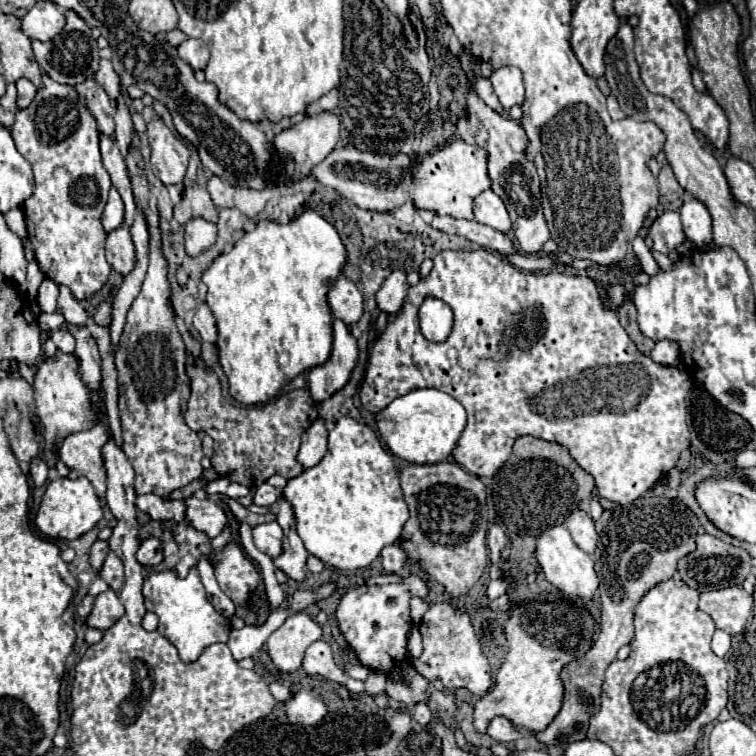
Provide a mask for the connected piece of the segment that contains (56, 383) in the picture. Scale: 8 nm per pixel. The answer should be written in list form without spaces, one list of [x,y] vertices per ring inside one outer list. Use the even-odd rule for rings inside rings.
[[[60,349],[56,351],[54,357],[44,357],[38,367],[36,367],[36,381],[34,381],[34,399],[38,405],[38,419],[42,429],[42,437],[44,437],[44,461],[50,469],[56,467],[58,463],[58,455],[56,455],[56,447],[62,445],[62,441],[78,431],[86,431],[92,427],[94,423],[94,407],[92,407],[92,391],[90,387],[82,381],[80,377],[80,369],[78,369],[80,361],[74,353],[62,353]]]

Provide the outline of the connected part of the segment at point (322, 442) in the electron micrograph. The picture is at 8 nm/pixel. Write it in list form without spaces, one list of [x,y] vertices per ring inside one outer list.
[[[318,417],[302,433],[302,447],[300,447],[300,453],[298,453],[298,461],[304,465],[304,469],[320,463],[320,459],[326,453],[326,443],[328,443],[328,431],[326,431],[326,425],[324,425],[324,419]]]

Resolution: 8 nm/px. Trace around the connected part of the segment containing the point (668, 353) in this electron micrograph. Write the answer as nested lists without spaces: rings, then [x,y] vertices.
[[[662,339],[654,345],[652,349],[652,359],[660,365],[668,365],[668,367],[676,367],[680,363],[680,347],[676,341],[668,341],[668,339]]]

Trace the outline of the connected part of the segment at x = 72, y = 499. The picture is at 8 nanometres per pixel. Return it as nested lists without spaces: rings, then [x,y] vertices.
[[[62,477],[48,483],[34,523],[48,537],[72,541],[84,535],[86,531],[90,531],[100,519],[102,519],[102,507],[92,483],[86,477],[78,477],[78,479]]]

